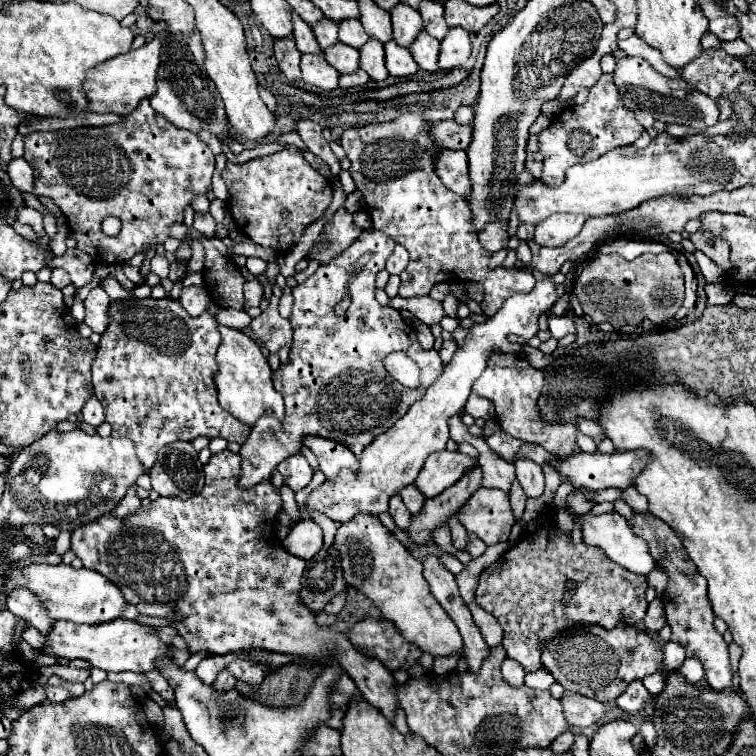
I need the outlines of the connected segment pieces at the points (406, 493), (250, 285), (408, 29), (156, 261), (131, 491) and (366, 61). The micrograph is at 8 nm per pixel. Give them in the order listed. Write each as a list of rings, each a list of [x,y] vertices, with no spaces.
[[[408,484],[408,486],[406,486],[406,488],[402,488],[398,494],[402,496],[402,500],[404,500],[406,508],[408,508],[412,514],[420,512],[422,502],[424,502],[424,494],[422,494],[414,484]]]
[[[248,280],[244,284],[244,298],[246,298],[246,304],[244,304],[244,310],[252,308],[252,306],[258,306],[260,300],[264,296],[264,290],[260,288],[260,282],[258,280]]]
[[[396,4],[390,10],[390,16],[392,16],[392,38],[400,46],[408,48],[412,44],[412,40],[424,28],[422,26],[422,16],[418,14],[418,10],[410,8],[408,4]]]
[[[154,256],[152,262],[150,262],[150,268],[152,272],[156,272],[160,278],[166,278],[168,276],[168,260],[164,256]]]
[[[132,484],[132,486],[128,488],[126,496],[124,496],[124,498],[120,500],[120,504],[116,506],[114,514],[120,516],[120,518],[124,518],[124,516],[132,514],[132,512],[138,510],[138,508],[140,508],[140,498],[138,498],[138,494],[136,494],[136,484]]]
[[[370,38],[362,48],[360,48],[360,68],[368,72],[372,80],[384,80],[388,78],[388,70],[384,66],[384,46],[380,40]]]

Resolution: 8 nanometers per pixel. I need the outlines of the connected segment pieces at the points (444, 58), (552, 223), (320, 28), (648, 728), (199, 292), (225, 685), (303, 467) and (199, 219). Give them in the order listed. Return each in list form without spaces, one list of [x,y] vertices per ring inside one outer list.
[[[450,28],[446,38],[440,42],[438,66],[442,70],[452,70],[470,58],[470,34],[464,28]]]
[[[556,214],[540,222],[534,232],[534,242],[540,246],[560,246],[572,240],[590,216],[584,214]]]
[[[324,16],[324,18],[318,20],[318,24],[314,26],[314,36],[316,36],[320,48],[326,50],[328,46],[332,46],[332,44],[338,42],[338,24]]]
[[[644,720],[640,724],[640,736],[646,740],[646,746],[654,746],[654,742],[656,742],[656,730],[654,730],[654,724],[650,720]]]
[[[188,286],[188,288],[182,288],[178,302],[182,304],[182,308],[184,308],[190,316],[200,316],[212,300],[210,300],[210,296],[202,290],[202,286]]]
[[[222,670],[216,678],[216,682],[212,684],[212,688],[218,692],[226,692],[226,690],[232,690],[234,684],[236,684],[236,678],[232,678],[232,674],[228,670]]]
[[[294,454],[288,460],[278,464],[280,474],[284,476],[284,482],[294,490],[302,490],[308,486],[308,482],[312,480],[312,468],[308,464],[308,460],[302,454]]]
[[[196,212],[194,214],[194,224],[192,224],[192,228],[194,230],[198,230],[198,232],[202,232],[202,234],[206,234],[206,236],[214,236],[214,230],[216,230],[216,222],[214,222],[214,218],[212,218],[212,214],[210,212]]]

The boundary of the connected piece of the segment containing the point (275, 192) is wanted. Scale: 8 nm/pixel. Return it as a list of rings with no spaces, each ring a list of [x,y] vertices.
[[[294,144],[276,154],[252,158],[244,164],[226,162],[222,180],[230,194],[228,210],[238,230],[252,242],[272,248],[278,256],[286,256],[294,244],[298,244],[306,226],[320,220],[332,202],[330,180],[316,172]]]

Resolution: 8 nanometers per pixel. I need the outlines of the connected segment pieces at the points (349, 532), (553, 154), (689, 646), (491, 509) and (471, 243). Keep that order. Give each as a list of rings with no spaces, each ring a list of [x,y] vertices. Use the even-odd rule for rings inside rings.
[[[356,514],[350,522],[342,524],[336,532],[334,546],[338,550],[340,566],[348,586],[360,590],[366,598],[380,608],[382,616],[400,630],[400,634],[416,644],[422,652],[432,656],[462,654],[462,640],[456,624],[444,608],[430,594],[430,586],[422,576],[422,562],[412,558],[406,548],[382,526],[378,516]]]
[[[602,74],[596,86],[590,88],[588,100],[584,104],[576,104],[566,108],[552,124],[538,135],[539,152],[543,155],[542,180],[548,186],[560,186],[564,182],[564,174],[572,164],[584,164],[588,160],[596,160],[604,152],[634,144],[634,140],[644,132],[644,128],[636,122],[634,112],[630,112],[622,96],[612,80],[612,74]]]
[[[636,512],[628,520],[628,524],[632,526],[636,536],[642,536],[642,540],[646,540],[656,566],[660,566],[668,574],[668,586],[664,590],[664,608],[666,608],[668,626],[672,628],[672,640],[680,642],[686,648],[688,658],[694,656],[704,664],[706,682],[714,690],[724,690],[724,688],[732,686],[728,644],[716,632],[716,628],[712,624],[714,612],[712,612],[708,596],[706,596],[706,580],[704,580],[704,576],[698,574],[694,562],[686,554],[682,554],[682,552],[686,552],[682,546],[682,540],[676,536],[676,532],[668,524],[660,522],[660,518],[652,516],[650,512],[644,512],[644,514]]]
[[[478,488],[460,508],[458,520],[466,532],[474,532],[486,546],[506,542],[514,526],[508,496],[496,488]]]
[[[406,112],[386,124],[348,128],[342,134],[342,148],[352,162],[348,172],[356,190],[364,196],[372,226],[402,244],[410,254],[410,264],[400,274],[402,298],[426,296],[438,282],[478,282],[484,286],[482,312],[494,316],[516,288],[518,292],[530,292],[536,280],[522,268],[488,268],[492,254],[480,246],[472,232],[472,212],[466,200],[444,188],[432,170],[432,160],[436,160],[440,148],[428,136],[430,126],[418,112]]]

